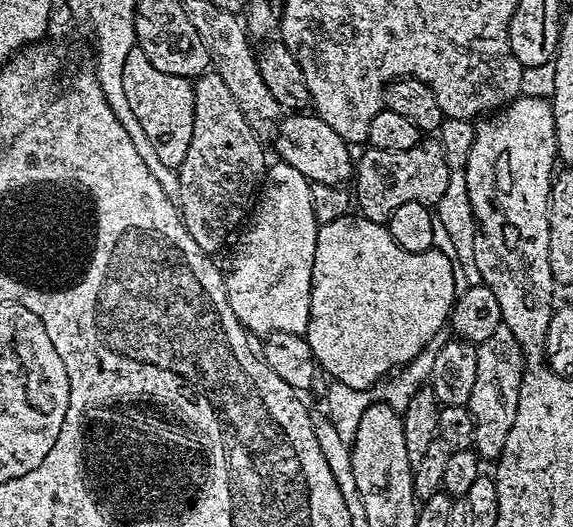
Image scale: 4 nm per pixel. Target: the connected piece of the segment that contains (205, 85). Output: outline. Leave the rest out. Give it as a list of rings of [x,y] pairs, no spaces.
[[[208,69],[193,82],[195,88],[195,115],[193,116],[193,138],[189,140],[189,152],[185,160],[177,168],[179,176],[179,197],[177,205],[179,215],[183,217],[185,228],[193,240],[197,240],[206,254],[215,256],[217,252],[239,230],[239,225],[248,221],[257,198],[257,191],[264,181],[269,157],[259,143],[260,135],[251,129],[245,120],[241,108],[237,108],[237,100],[233,100],[233,92],[225,80],[214,70]]]

